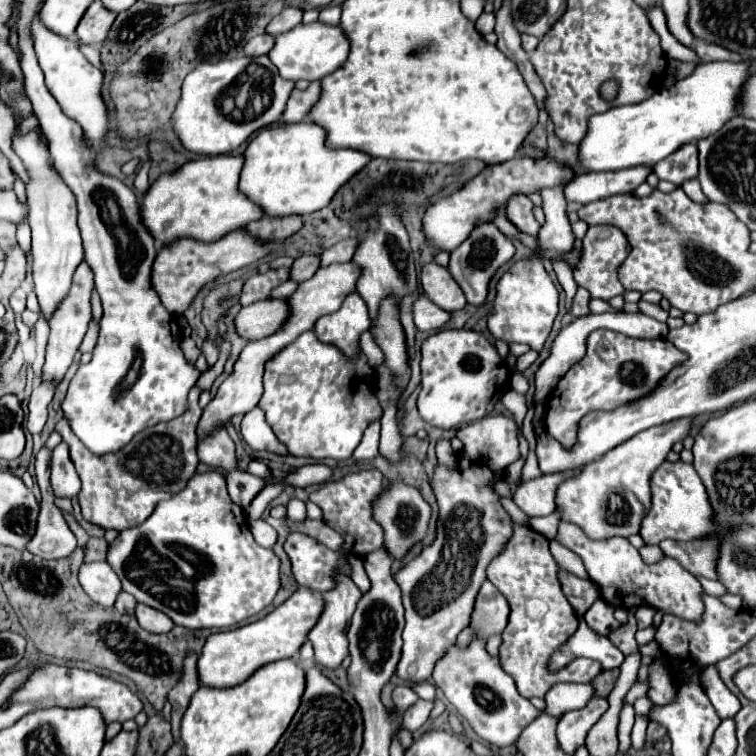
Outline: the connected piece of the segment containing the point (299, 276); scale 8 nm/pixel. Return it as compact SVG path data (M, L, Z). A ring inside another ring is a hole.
M302 255L292 265L292 281L306 281L320 269L320 255Z

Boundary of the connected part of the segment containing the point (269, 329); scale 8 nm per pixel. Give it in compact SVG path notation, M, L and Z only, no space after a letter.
M264 299L240 309L236 315L236 329L244 339L256 341L280 331L284 321L288 321L288 301Z

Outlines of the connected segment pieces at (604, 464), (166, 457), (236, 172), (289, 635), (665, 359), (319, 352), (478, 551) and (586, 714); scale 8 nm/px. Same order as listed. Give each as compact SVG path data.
M692 417L676 419L672 423L664 423L660 427L646 429L646 431L634 435L632 439L628 439L626 443L614 447L604 457L586 465L580 475L566 479L556 491L556 505L562 511L562 519L576 523L592 539L606 539L606 537L614 537L614 535L620 535L620 537L636 535L640 531L644 507L636 499L636 495L620 483L620 475L624 469L630 469L630 463L638 461L644 453L646 453L646 461L650 457L652 457L652 461L664 461L668 451L672 449L672 445L686 439L686 435L690 433L692 421L694 421Z
M194 387L188 395L188 411L168 423L158 423L134 435L134 439L116 453L94 455L88 451L80 439L72 433L66 419L56 423L56 431L62 435L62 441L70 449L70 459L80 475L82 491L78 495L82 517L102 529L124 531L144 523L158 501L172 497L182 491L188 479L196 473L198 455L196 455L196 425L200 421L202 409L198 405L202 389Z
M218 155L218 157L204 157L196 161L188 161L184 167L180 167L174 173L164 173L144 195L140 207L142 207L142 221L154 235L154 239L160 245L166 245L178 237L192 237L200 241L214 241L224 237L226 233L246 227L250 221L256 221L264 215L264 211L252 203L244 193L238 189L240 171L244 165L244 155Z
M298 587L288 601L284 601L264 619L232 631L210 635L198 659L200 683L206 687L234 687L246 681L262 665L296 655L302 643L306 641L308 631L316 625L318 617L322 615L322 609L324 599L320 593L314 593L308 587Z
M608 329L592 331L586 339L586 347L586 355L558 381L546 403L546 431L566 449L574 447L584 415L592 411L614 411L624 403L642 399L660 385L660 379L664 379L672 367L678 367L686 359L668 339L634 339Z
M314 331L302 333L294 343L286 345L266 361L264 395L258 407L266 411L266 421L276 437L286 445L288 455L310 459L350 459L370 421L382 417L378 399L372 393L372 367L368 367L366 357L360 353L354 361L344 359L334 345L320 343Z
M488 415L480 421L462 425L456 437L464 443L462 453L454 467L436 465L434 475L430 477L430 485L438 503L438 523L436 523L436 539L422 549L422 553L408 561L394 573L394 579L402 591L402 603L406 609L406 627L404 627L404 647L402 659L398 663L396 675L408 683L426 681L432 675L434 663L444 655L444 651L456 643L456 635L468 627L468 619L478 595L478 589L486 581L488 563L500 555L508 539L512 537L512 519L504 511L500 503L500 495L494 491L494 483L504 479L504 471L510 463L518 461L518 435L516 421L512 417Z
M592 697L586 707L576 709L576 711L568 711L558 719L558 729L556 729L556 737L560 747L568 753L574 755L574 751L584 745L584 739L588 735L588 731L592 729L592 725L604 715L604 711L608 709L608 701L602 697Z

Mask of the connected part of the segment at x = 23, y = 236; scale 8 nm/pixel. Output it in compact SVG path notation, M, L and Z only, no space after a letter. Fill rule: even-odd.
M28 219L20 221L16 227L18 227L18 243L28 253L30 251L30 227L28 227Z

